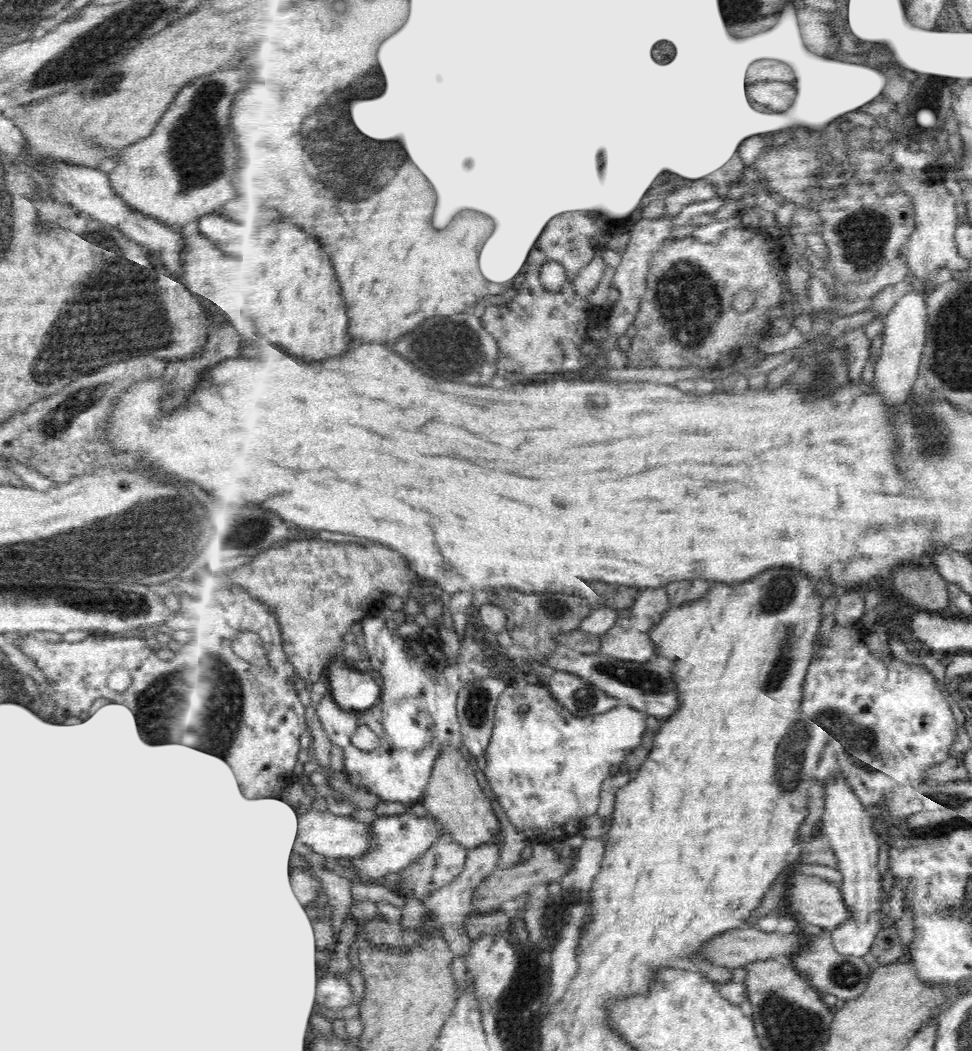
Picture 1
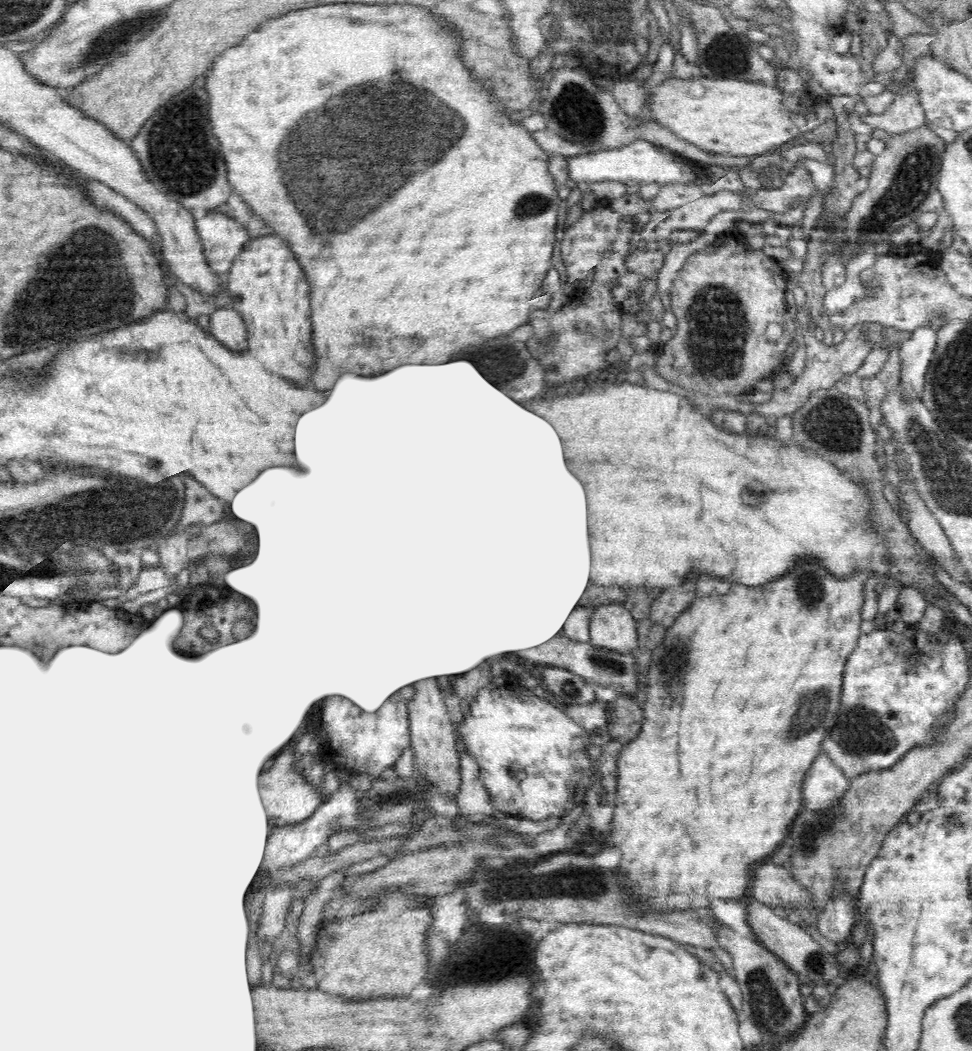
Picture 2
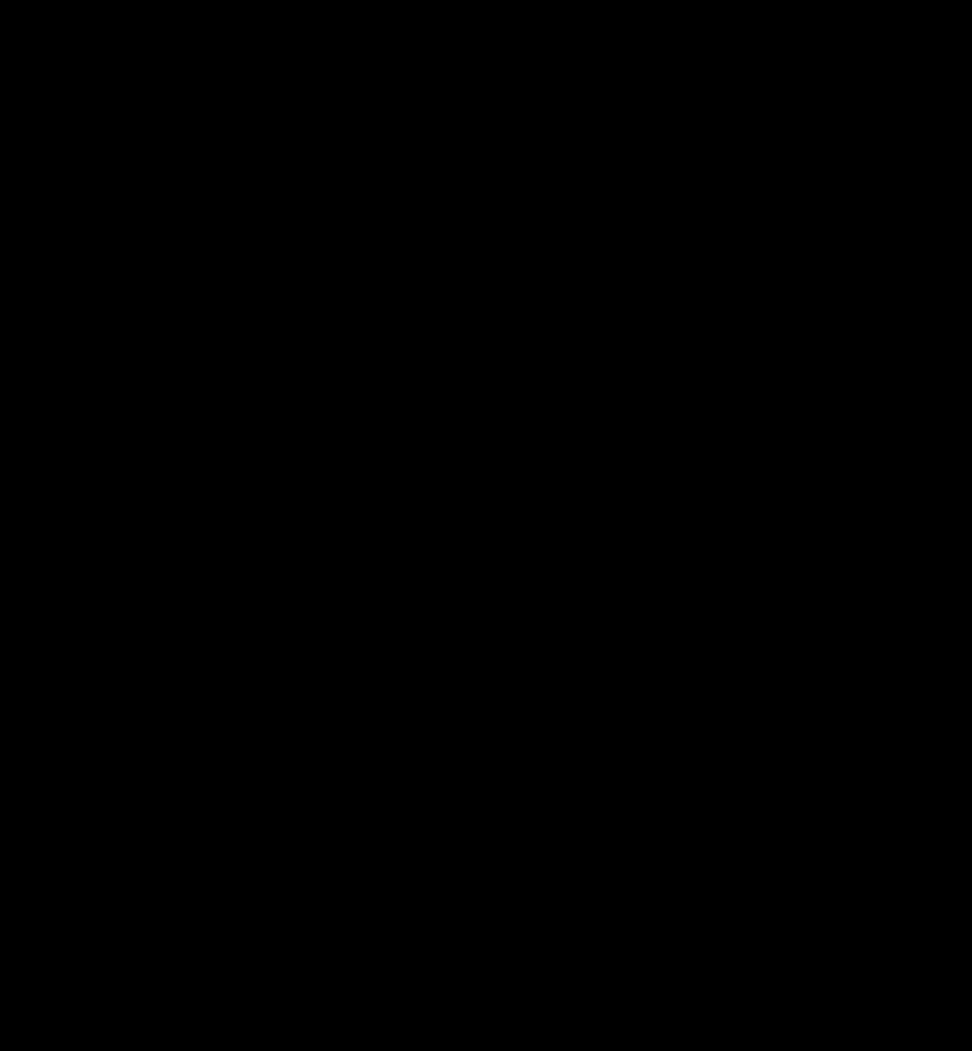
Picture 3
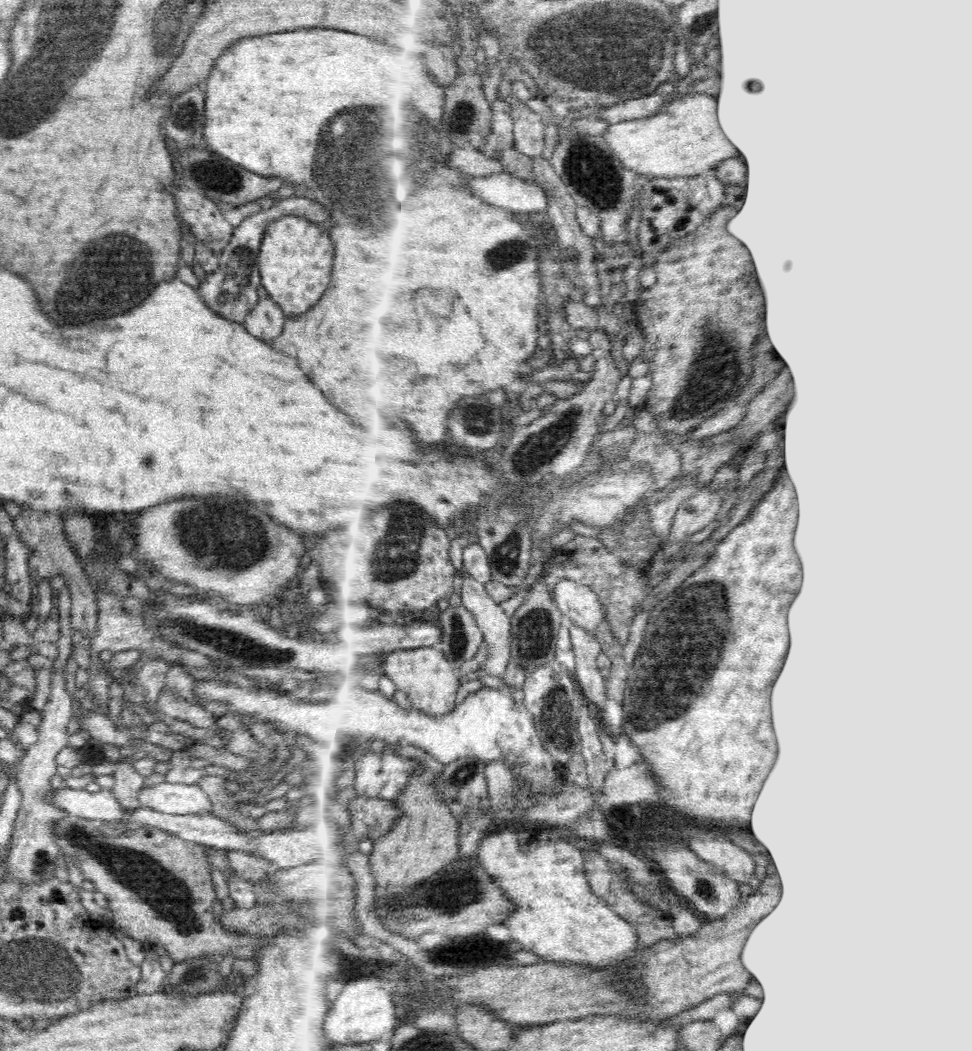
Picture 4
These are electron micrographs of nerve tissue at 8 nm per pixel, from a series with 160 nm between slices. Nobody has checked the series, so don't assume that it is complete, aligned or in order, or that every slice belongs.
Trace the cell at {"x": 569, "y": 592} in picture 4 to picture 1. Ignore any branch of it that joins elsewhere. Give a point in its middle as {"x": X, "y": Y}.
{"x": 626, "y": 640}

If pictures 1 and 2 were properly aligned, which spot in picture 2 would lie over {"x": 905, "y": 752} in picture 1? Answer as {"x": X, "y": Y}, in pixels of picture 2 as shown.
{"x": 926, "y": 769}

